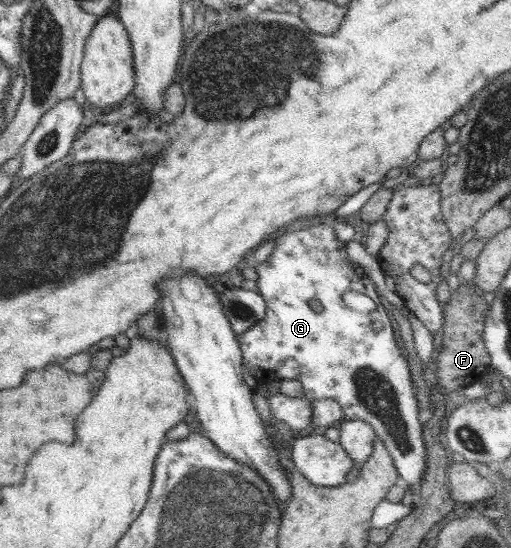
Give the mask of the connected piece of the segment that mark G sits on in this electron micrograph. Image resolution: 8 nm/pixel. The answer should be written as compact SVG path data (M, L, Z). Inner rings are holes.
M321 223L321 225L307 225L301 230L287 228L285 233L275 241L277 245L275 246L275 249L273 249L273 253L271 253L270 257L263 263L255 265L256 272L259 276L256 280L258 285L257 292L259 292L259 295L261 295L265 300L266 314L261 321L255 324L255 327L251 327L247 329L246 332L243 332L243 335L237 336L242 351L242 368L250 370L250 373L255 379L263 382L267 382L269 379L281 378L283 380L298 380L303 385L304 395L309 400L326 398L336 400L341 405L346 420L363 420L371 425L375 430L377 439L385 445L385 448L392 456L395 468L404 480L404 484L406 484L407 488L417 490L422 479L422 474L426 472L426 446L425 440L423 439L423 424L419 421L419 404L417 403L417 398L413 391L413 385L411 384L409 363L407 362L407 359L403 357L403 352L401 352L395 342L395 329L393 329L390 318L387 312L385 312L385 307L381 302L379 302L379 295L375 284L371 279L369 279L363 267L360 267L349 258L345 251L346 243L337 239L335 231L331 225L327 225L326 223ZM349 290L355 290L356 292L371 297L377 304L375 310L369 312L369 314L362 314L361 312L355 312L351 310L350 307L347 307L342 300L342 296ZM311 300L318 300L323 306L323 310L321 310L321 312L314 312L311 306L309 306ZM375 321L379 321L383 325L383 330L380 332L373 330L373 323Z

